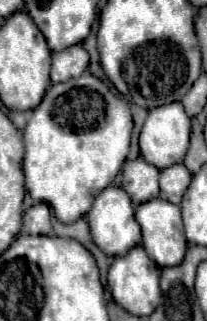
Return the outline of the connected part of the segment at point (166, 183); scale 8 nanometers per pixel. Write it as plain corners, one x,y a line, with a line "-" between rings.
177,163
175,167
165,167
161,171
161,197
169,203
179,205
183,193
187,191
191,181
191,173
183,163

